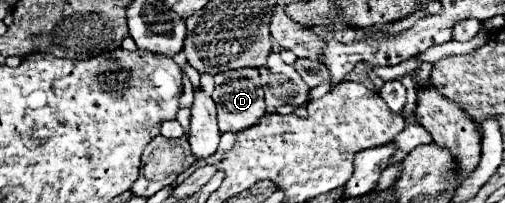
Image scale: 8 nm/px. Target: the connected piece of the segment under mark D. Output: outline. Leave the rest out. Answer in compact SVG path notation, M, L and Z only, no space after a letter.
M251 70L251 76L245 76L245 78L239 78L239 80L229 80L225 84L215 86L213 100L217 102L217 122L219 122L221 132L245 130L245 128L257 124L259 118L265 112L263 88L261 88L261 82L259 82L259 78L253 70Z

